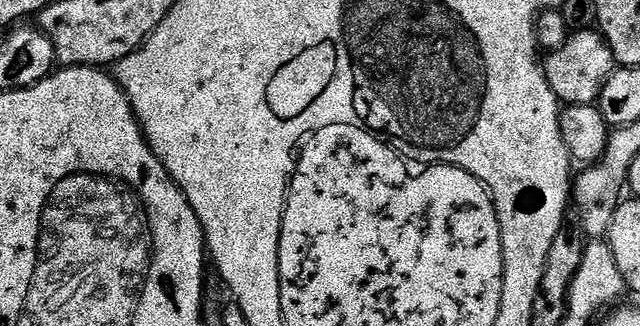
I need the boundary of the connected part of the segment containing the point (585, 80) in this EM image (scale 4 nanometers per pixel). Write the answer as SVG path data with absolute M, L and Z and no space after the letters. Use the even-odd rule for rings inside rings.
M589 29L571 32L562 49L547 52L543 56L542 66L546 81L550 81L550 89L554 89L557 99L561 104L573 107L595 104L618 64L604 36L599 30Z

